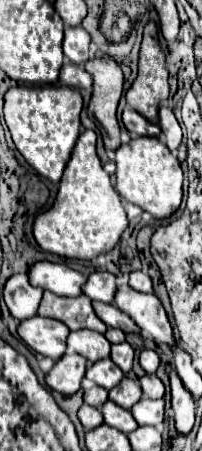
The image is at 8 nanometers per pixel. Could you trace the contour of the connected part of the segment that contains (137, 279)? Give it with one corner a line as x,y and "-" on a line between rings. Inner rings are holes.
130,272
130,286
138,292
152,292
152,280
144,272

